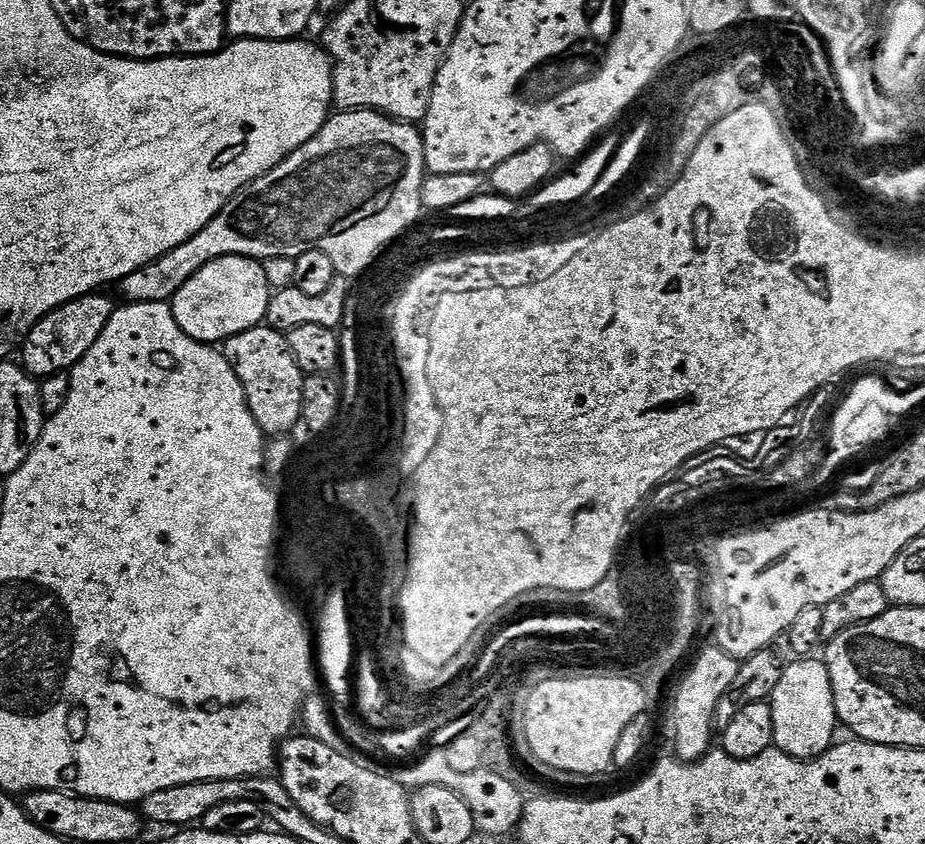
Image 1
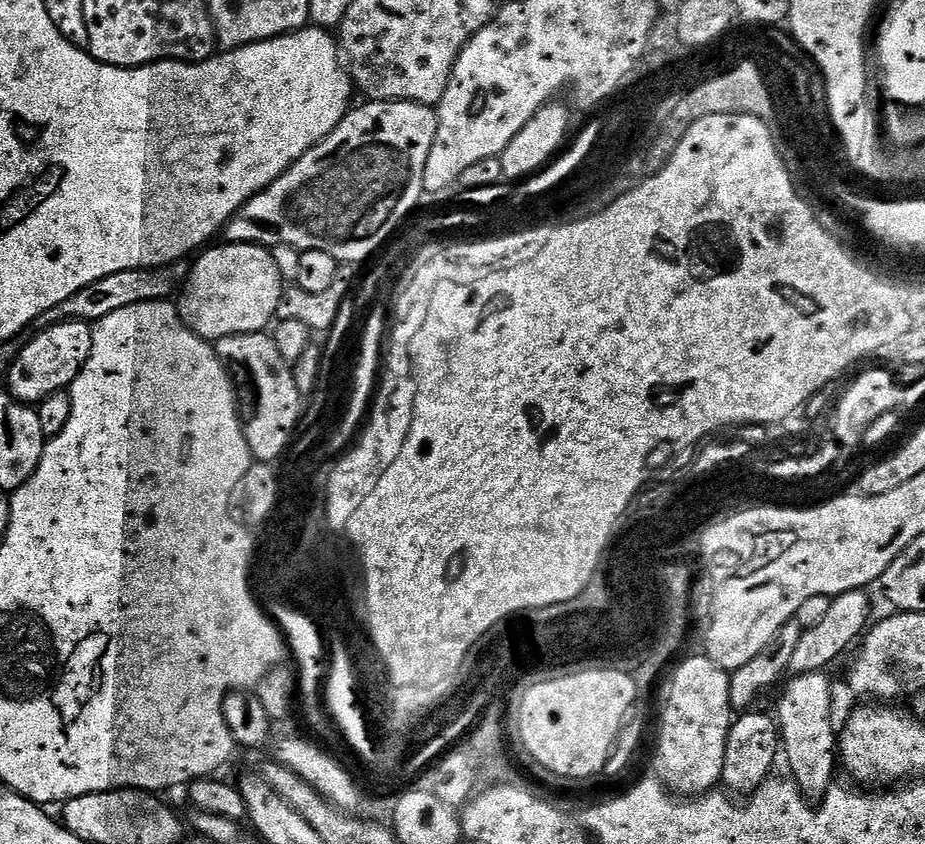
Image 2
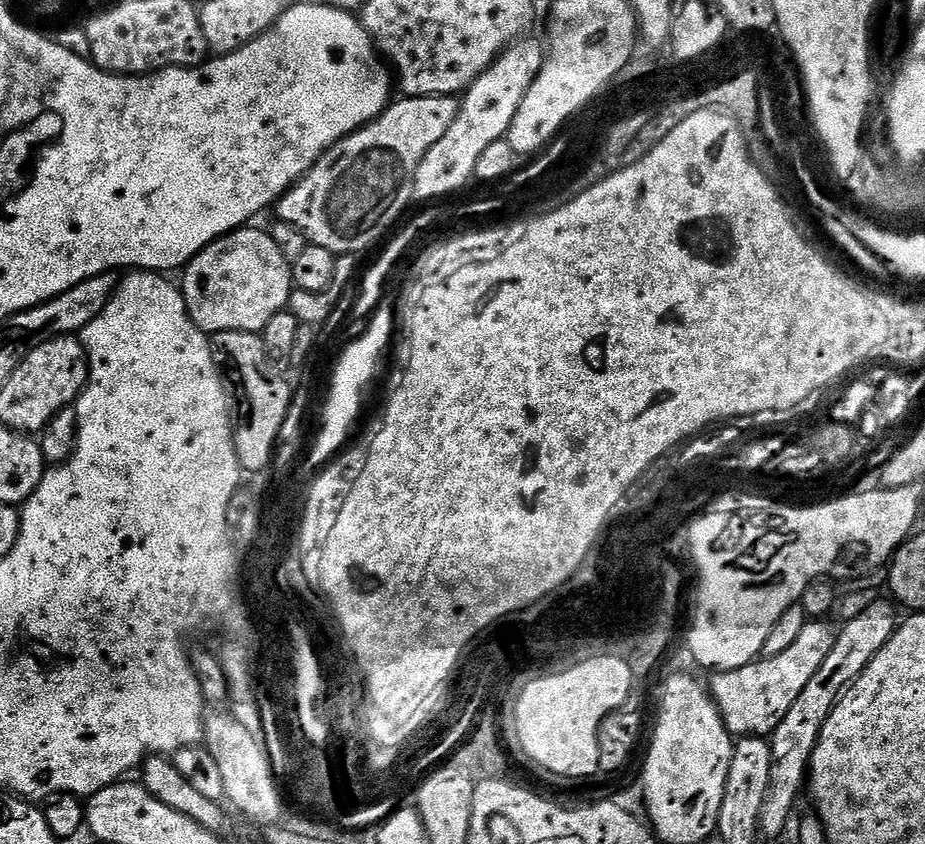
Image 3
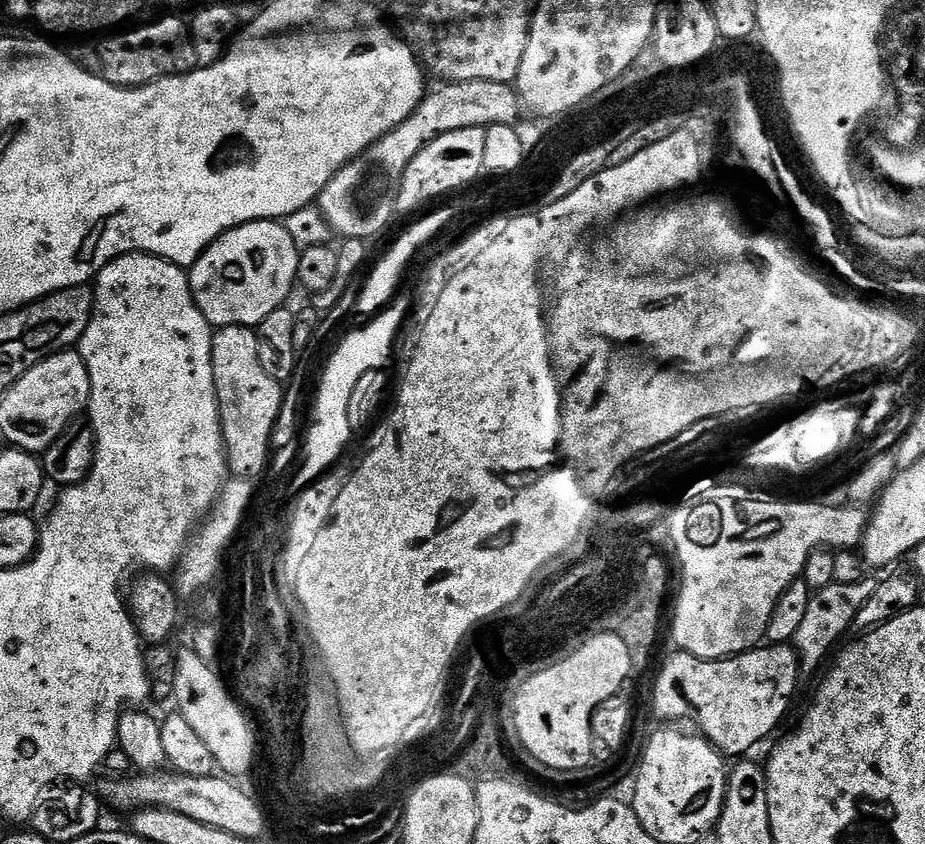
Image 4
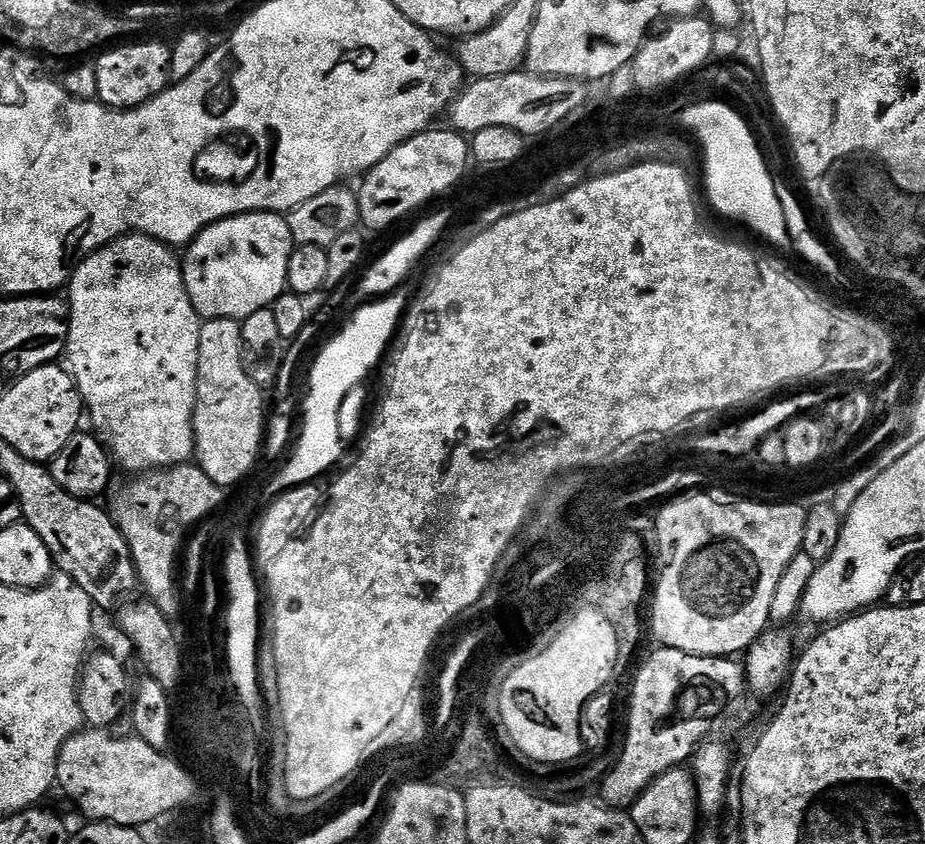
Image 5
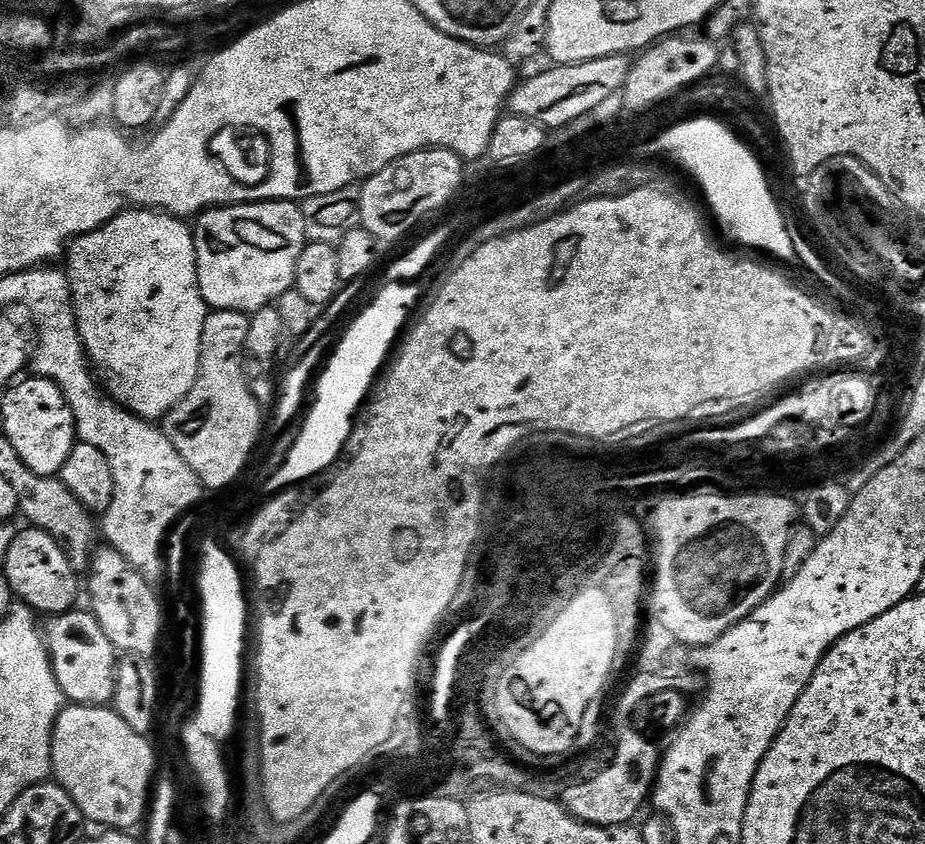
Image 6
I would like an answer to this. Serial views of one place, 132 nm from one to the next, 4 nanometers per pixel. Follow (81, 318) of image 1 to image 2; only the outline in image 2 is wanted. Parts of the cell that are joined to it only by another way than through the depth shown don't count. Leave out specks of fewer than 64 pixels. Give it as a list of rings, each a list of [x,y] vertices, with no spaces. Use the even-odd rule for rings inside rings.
[[[62,320],[58,324],[49,324],[43,329],[24,349],[15,353],[14,359],[8,369],[6,377],[7,391],[11,392],[15,400],[21,400],[24,404],[39,405],[50,394],[71,389],[72,383],[78,378],[82,366],[90,358],[92,349],[92,324],[86,320]]]

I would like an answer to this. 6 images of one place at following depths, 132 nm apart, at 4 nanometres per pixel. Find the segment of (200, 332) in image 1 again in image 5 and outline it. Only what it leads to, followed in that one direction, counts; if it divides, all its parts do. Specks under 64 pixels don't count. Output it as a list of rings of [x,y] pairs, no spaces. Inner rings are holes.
[[[245,212],[243,216],[227,216],[224,220],[214,222],[208,228],[203,228],[199,234],[193,238],[192,243],[187,245],[185,256],[182,256],[182,271],[184,274],[184,289],[188,291],[190,302],[194,306],[196,315],[204,320],[235,320],[242,322],[254,310],[263,310],[272,308],[273,304],[281,296],[282,289],[286,284],[288,274],[288,259],[291,258],[294,251],[292,235],[288,229],[288,221],[283,215],[270,212]]]

